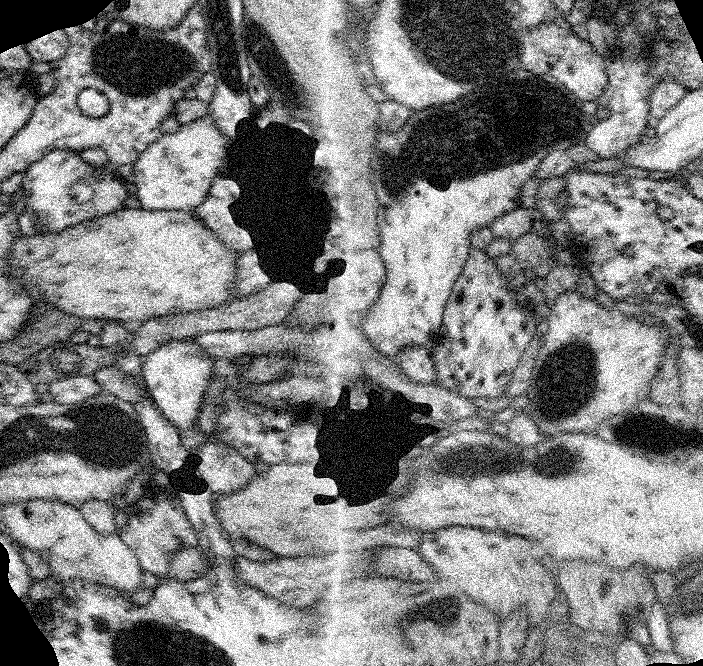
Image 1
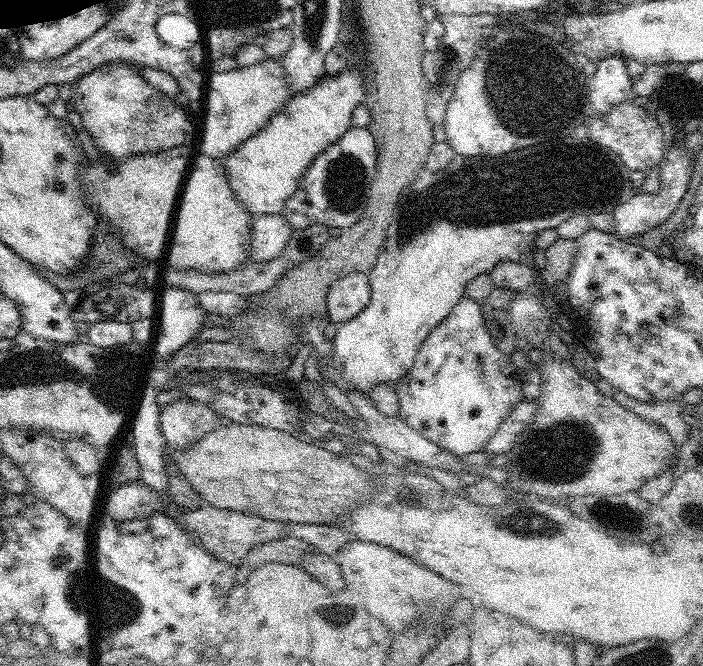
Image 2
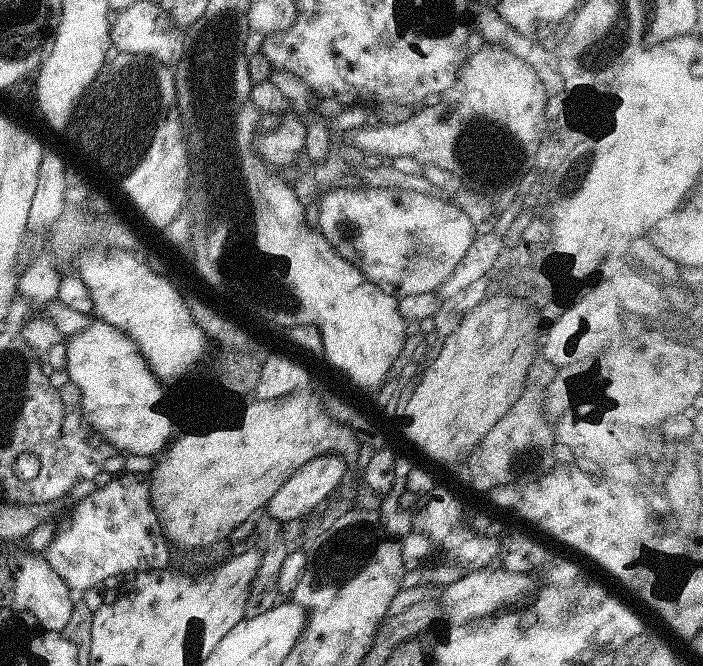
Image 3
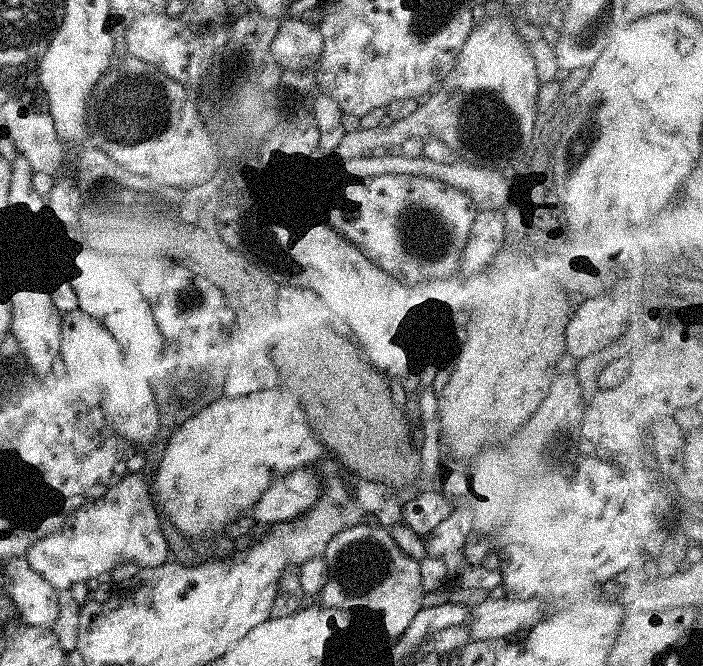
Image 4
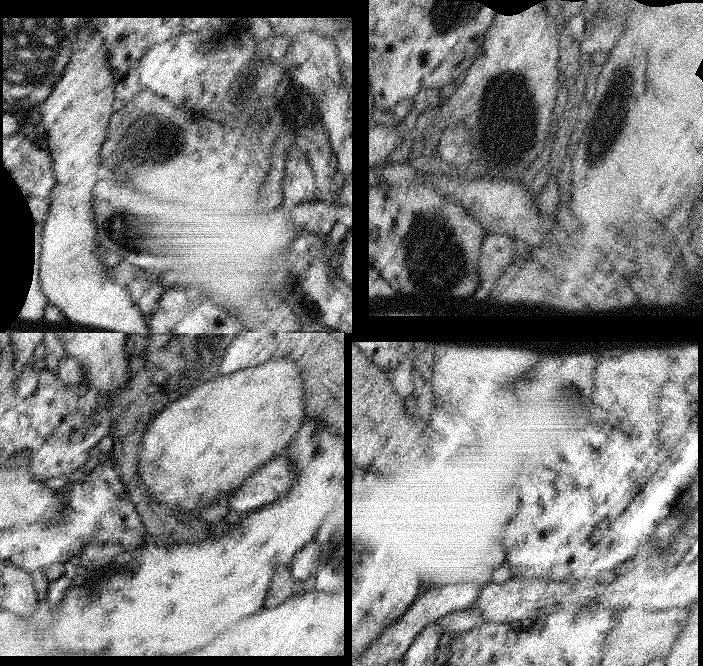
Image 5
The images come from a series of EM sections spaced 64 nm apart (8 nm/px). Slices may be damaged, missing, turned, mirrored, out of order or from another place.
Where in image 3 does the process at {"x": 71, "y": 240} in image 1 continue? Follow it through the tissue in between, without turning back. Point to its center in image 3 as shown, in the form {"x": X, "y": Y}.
{"x": 228, "y": 475}

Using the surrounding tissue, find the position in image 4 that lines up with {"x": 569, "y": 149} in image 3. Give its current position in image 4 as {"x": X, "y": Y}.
{"x": 564, "y": 132}

